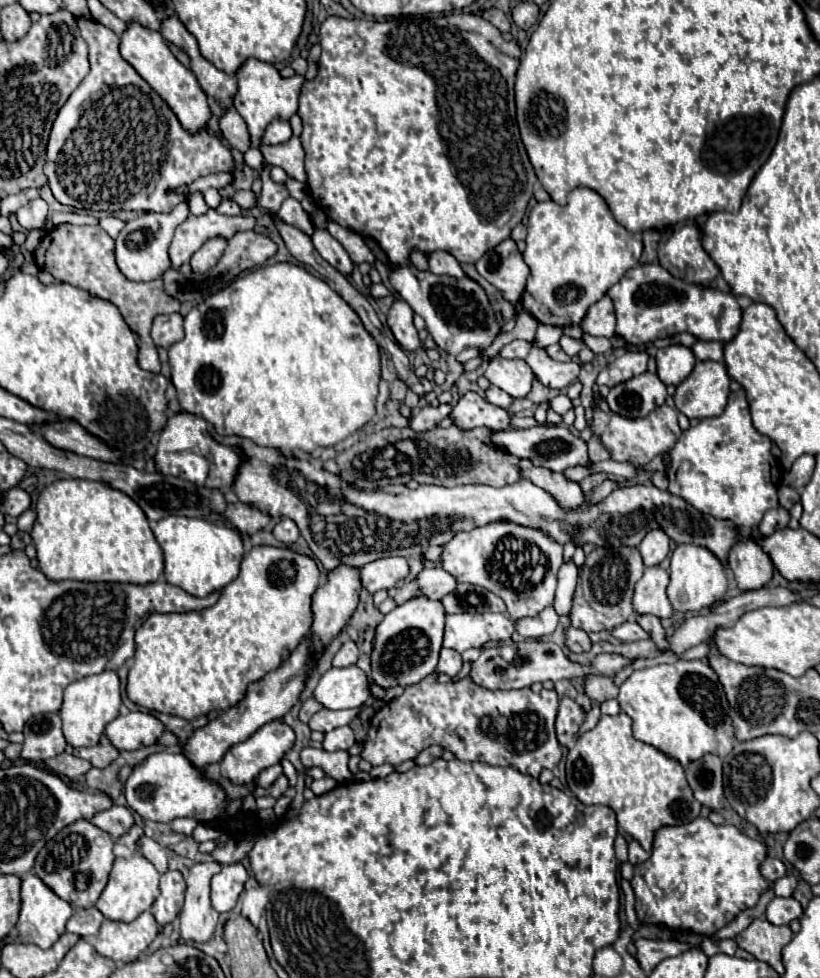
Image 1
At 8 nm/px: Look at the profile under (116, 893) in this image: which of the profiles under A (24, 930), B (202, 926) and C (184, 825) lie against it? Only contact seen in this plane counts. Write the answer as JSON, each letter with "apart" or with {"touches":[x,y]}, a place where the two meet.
{"A":"apart","B":"apart","C":"apart"}

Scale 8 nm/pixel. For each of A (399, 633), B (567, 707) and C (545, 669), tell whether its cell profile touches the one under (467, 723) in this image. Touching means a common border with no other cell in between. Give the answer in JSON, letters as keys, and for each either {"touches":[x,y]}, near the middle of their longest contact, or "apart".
{"A":{"touches":[421,679]},"B":{"touches":[554,725]},"C":{"touches":[494,690]}}

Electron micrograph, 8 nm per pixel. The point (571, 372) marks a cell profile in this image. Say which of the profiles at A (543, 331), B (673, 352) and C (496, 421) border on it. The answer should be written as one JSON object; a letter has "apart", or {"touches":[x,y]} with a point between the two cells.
{"A":{"touches":[538,344]},"B":"apart","C":"apart"}

